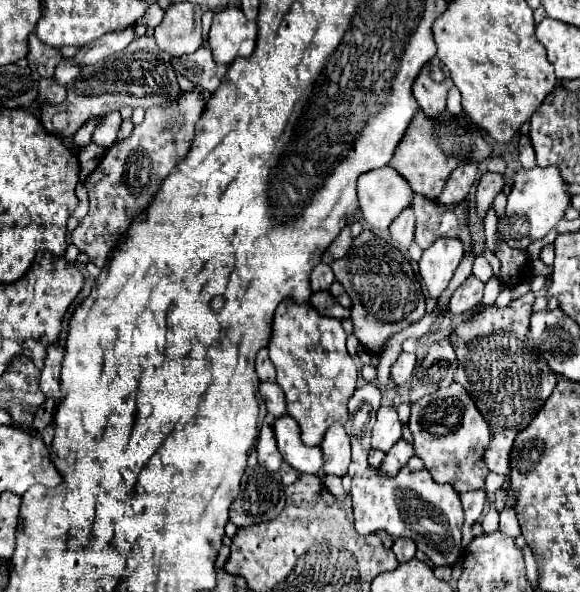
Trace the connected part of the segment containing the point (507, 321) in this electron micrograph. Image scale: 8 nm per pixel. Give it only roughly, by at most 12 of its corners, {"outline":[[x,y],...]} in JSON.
{"outline":[[535,294],[449,336],[453,380],[491,428],[507,476],[517,432],[557,384],[531,344]]}

